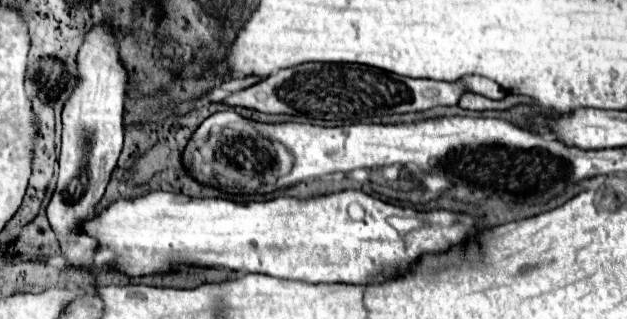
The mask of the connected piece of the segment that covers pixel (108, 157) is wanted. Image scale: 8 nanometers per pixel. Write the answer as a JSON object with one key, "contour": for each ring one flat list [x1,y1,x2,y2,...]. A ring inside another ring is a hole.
{"contour":[[108,19,92,25,78,51,78,81,62,111,62,149,60,149,60,171,58,183,46,205,48,221,60,241,66,259,90,263,94,259,98,243,78,233,78,223,94,215,96,203,102,199,104,189,110,181,110,173,116,167,122,151,124,127,122,127,122,105,126,95,128,71,118,55,116,37]]}

